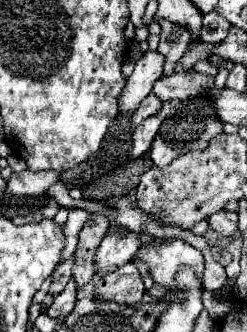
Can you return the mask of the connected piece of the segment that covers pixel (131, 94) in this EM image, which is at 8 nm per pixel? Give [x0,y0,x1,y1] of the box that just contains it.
[118,51,162,115]

